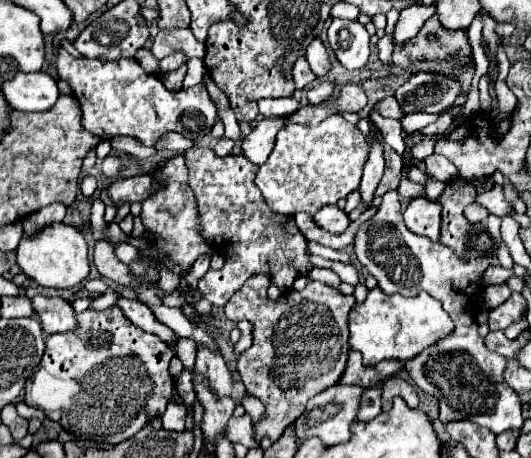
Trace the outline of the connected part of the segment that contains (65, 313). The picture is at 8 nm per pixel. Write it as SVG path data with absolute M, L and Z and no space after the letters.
M36 295L32 299L32 303L34 303L34 311L38 313L38 317L42 321L42 327L48 333L66 333L66 331L74 331L78 327L76 313L66 299Z

